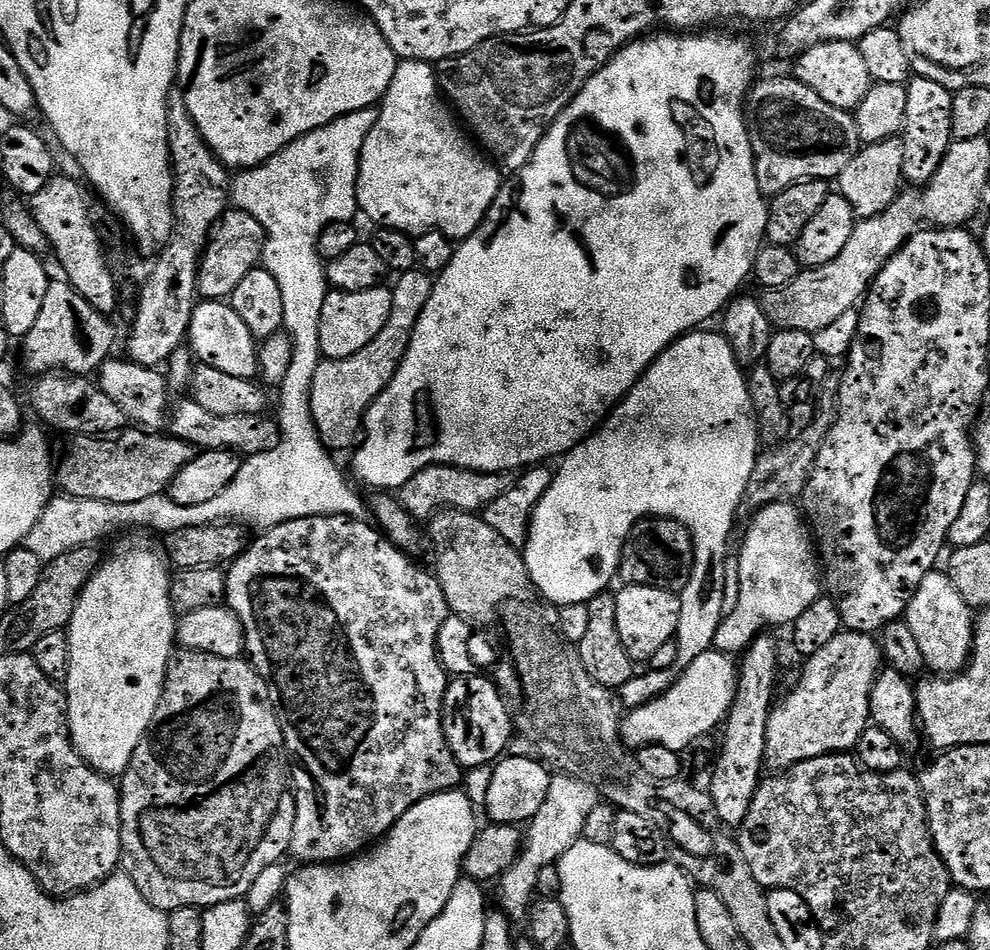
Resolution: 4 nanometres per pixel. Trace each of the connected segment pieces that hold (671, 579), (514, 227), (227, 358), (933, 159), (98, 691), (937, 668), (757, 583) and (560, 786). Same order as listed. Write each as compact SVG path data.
M665 516L641 518L624 540L618 576L621 581L624 579L625 585L654 586L658 590L680 594L692 583L693 566L694 546L686 526Z
M660 30L655 34L645 34L639 40L633 40L631 44L626 44L618 49L608 63L603 64L601 68L582 86L578 95L569 102L558 114L548 131L538 142L534 150L532 160L515 178L501 187L500 193L494 198L490 210L484 216L484 220L465 240L459 241L454 258L450 258L450 266L442 270L435 277L430 302L422 310L418 318L418 326L414 326L414 334L410 338L410 346L398 366L392 381L380 392L380 396L368 407L368 413L364 416L362 425L362 443L359 445L360 453L352 460L351 475L361 480L368 488L372 490L399 490L418 474L418 470L426 470L435 464L453 464L456 468L469 468L475 472L510 472L519 473L521 470L527 470L533 466L543 465L548 462L551 456L563 458L568 455L568 451L575 448L585 436L589 435L601 423L602 418L607 417L608 413L627 396L628 392L634 387L644 375L644 371L651 366L655 360L660 357L674 341L681 336L687 336L688 333L697 331L707 322L711 316L719 317L724 309L728 307L729 300L733 299L741 291L740 288L752 274L754 258L758 250L765 243L768 230L768 204L766 197L758 186L756 177L756 167L754 166L754 154L750 146L748 137L748 124L744 121L744 101L748 98L748 90L754 83L756 72L756 52L744 40L739 40L736 36L731 36L724 30L704 30L699 34L677 34L672 30Z
M204 300L197 303L188 327L187 343L190 345L193 357L199 363L214 366L214 370L222 370L222 374L234 374L234 378L246 378L247 380L257 375L257 341L250 334L246 322L238 318L231 303L219 300Z
M913 75L906 85L906 118L902 129L902 139L904 142L904 179L909 185L929 184L934 178L942 158L948 152L948 147L954 143L952 139L953 95L953 89L942 86L938 82L930 82L930 78L925 76Z
M136 540L122 541L112 561L109 564L108 561L101 563L96 573L89 578L66 629L66 699L72 744L84 763L109 778L119 777L128 769L130 758L134 758L134 750L138 750L138 742L142 742L147 734L154 710L158 710L168 664L172 661L174 645L177 643L178 616L172 607L172 576L168 572L169 565L165 557L161 556Z
M930 571L926 578L922 578L922 586L918 586L908 604L906 622L914 633L914 639L918 641L925 669L929 673L947 678L964 671L968 657L972 654L974 612L966 606L966 602L962 602L948 573Z
M784 501L759 508L753 516L737 553L740 566L740 594L737 605L730 615L724 616L712 643L713 649L724 655L741 655L752 644L754 638L771 629L768 628L770 626L791 625L797 620L798 615L812 606L822 594L816 544L801 509L791 501Z
M556 774L552 776L550 790L546 794L546 802L542 802L542 810L527 825L524 847L520 857L506 870L498 881L500 887L500 904L505 916L512 922L523 921L532 907L538 874L546 870L546 866L556 864L570 850L570 846L582 839L586 818L598 803L598 793L591 784L582 782L573 776Z

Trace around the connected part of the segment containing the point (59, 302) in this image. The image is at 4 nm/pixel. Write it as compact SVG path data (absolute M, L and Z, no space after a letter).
M63 278L53 279L46 290L46 302L42 302L42 311L38 313L38 322L34 322L34 330L30 330L22 338L22 344L24 344L24 364L32 371L32 374L47 374L50 372L59 372L61 374L95 373L103 366L105 360L113 355L112 347L116 344L116 328L111 324L112 322L109 317L103 316L98 310L94 310L94 306L90 306L90 302L86 302L86 298L82 298L82 294L78 294L78 290L74 290L67 280Z

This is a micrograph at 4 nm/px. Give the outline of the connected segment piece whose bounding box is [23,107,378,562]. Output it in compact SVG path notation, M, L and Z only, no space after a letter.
M375 107L363 108L362 110L354 110L354 114L346 114L342 118L338 118L337 120L332 120L326 126L322 126L318 130L314 130L310 134L306 134L305 136L303 136L302 138L298 138L294 142L290 142L278 154L274 154L264 164L260 164L259 166L257 166L257 168L245 168L245 169L243 169L243 171L241 171L239 173L239 175L237 175L237 176L240 176L240 177L238 177L237 180L236 180L236 177L235 177L235 179L233 179L231 181L231 184L230 184L230 200L231 200L231 203L233 205L235 205L235 207L237 209L239 209L239 211L241 211L241 212L249 212L249 214L251 214L251 216L253 216L254 218L258 218L258 222L262 226L262 230L264 231L264 239L265 239L265 241L264 241L264 255L262 257L262 264L263 264L263 267L268 269L268 272L270 274L274 274L274 282L278 282L278 290L282 290L282 310L284 311L284 327L283 327L283 331L287 332L288 335L291 336L291 338L292 338L292 357L290 358L290 370L289 370L289 372L286 373L286 378L278 386L278 392L281 392L281 396L280 396L280 428L281 428L282 431L284 431L284 433L282 433L281 436L280 436L280 441L278 441L279 440L279 436L278 436L278 439L271 446L267 446L264 449L262 449L261 452L255 452L253 456L247 457L247 459L245 459L243 461L243 463L241 463L240 469L238 470L238 474L236 475L236 477L234 477L234 482L230 482L230 486L226 486L226 490L222 490L222 494L218 494L217 496L215 496L212 501L210 501L210 502L202 502L202 506L178 506L178 504L176 502L174 502L172 499L170 499L170 497L168 497L167 494L162 495L162 496L155 496L154 498L142 498L142 502L126 502L125 504L119 504L118 502L98 502L94 498L74 498L73 496L66 496L66 495L63 495L63 494L53 495L52 499L48 501L48 505L46 506L46 510L42 510L42 518L38 518L38 522L34 522L34 530L30 530L30 534L24 540L23 547L28 548L30 550L30 554L38 554L38 558L42 558L43 560L45 560L45 562L47 562L49 560L53 560L54 558L62 558L62 554L66 554L67 552L69 552L70 550L74 550L75 548L87 548L89 546L95 545L97 543L95 540L100 540L100 539L103 538L103 536L110 535L111 532L120 532L120 531L123 530L123 528L132 528L132 527L136 527L136 528L153 528L153 530L156 531L156 532L164 532L163 534L171 534L171 533L174 533L174 532L181 532L182 530L186 530L187 528L193 528L194 526L198 526L199 524L219 524L221 522L228 522L228 521L232 521L232 522L235 522L237 524L243 524L243 525L247 526L249 529L260 528L260 529L256 529L256 530L267 530L267 529L270 529L270 528L276 528L276 527L279 526L279 524L285 524L286 522L290 522L291 520L297 520L298 518L314 518L315 516L348 516L352 520L363 520L363 521L367 521L369 519L370 508L369 508L369 505L366 503L366 500L363 500L363 498L360 497L359 494L356 493L354 489L348 488L349 477L346 475L346 472L345 472L346 477L344 477L343 470L340 469L339 466L336 465L334 461L332 461L333 453L331 451L329 451L329 449L324 447L324 444L320 441L320 436L316 433L316 423L312 418L312 401L311 401L310 397L312 395L312 383L314 382L314 378L316 377L316 371L318 370L318 366L322 362L322 357L321 357L321 354L320 354L320 319L322 318L322 306L326 302L326 298L328 297L328 293L330 291L330 285L329 285L329 282L328 282L328 273L326 271L326 264L325 264L325 261L320 259L320 255L318 254L318 246L316 245L316 240L319 238L321 230L323 230L325 228L325 226L327 226L328 224L342 224L342 223L351 221L353 219L352 215L354 215L354 214L357 215L358 205L356 203L356 179L358 178L358 170L360 169L360 155L362 154L362 146L364 145L364 143L366 142L366 138L370 134L370 130L374 130L374 122L378 122L378 111L377 111L377 109Z

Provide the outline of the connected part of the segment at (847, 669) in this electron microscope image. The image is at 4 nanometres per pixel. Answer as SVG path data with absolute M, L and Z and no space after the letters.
M842 630L827 646L822 646L818 654L803 661L804 669L800 672L800 681L783 696L775 701L766 726L766 744L764 759L772 770L783 770L798 762L810 758L844 754L855 749L858 738L870 726L870 698L872 684L882 668L880 645L869 633Z

